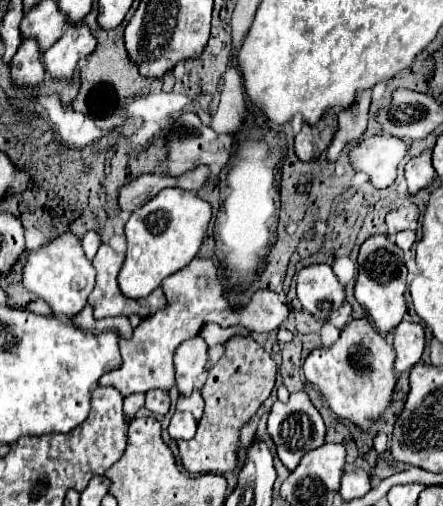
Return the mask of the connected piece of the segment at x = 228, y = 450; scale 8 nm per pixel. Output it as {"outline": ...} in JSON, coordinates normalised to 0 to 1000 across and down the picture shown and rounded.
{"outline":[[[524,664],[510,684],[506,684],[506,704],[497,715],[488,715],[470,731],[465,759],[456,763],[456,787],[460,787],[460,818],[447,834],[447,854],[433,870],[424,874],[397,874],[402,877],[402,901],[411,909],[411,921],[429,937],[506,937],[533,925],[533,881],[537,881],[537,862],[542,846],[578,818],[587,798],[609,783],[619,755],[623,755],[623,715],[614,711],[609,700],[600,700],[564,664]]]}

